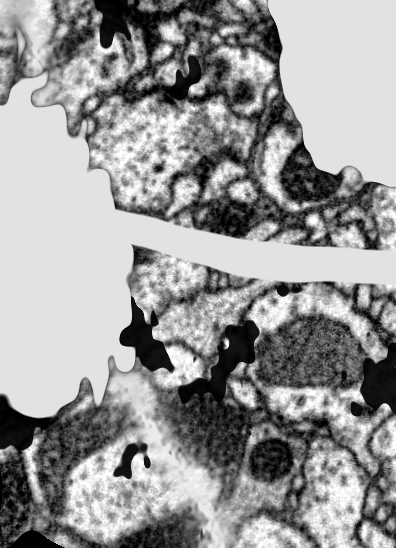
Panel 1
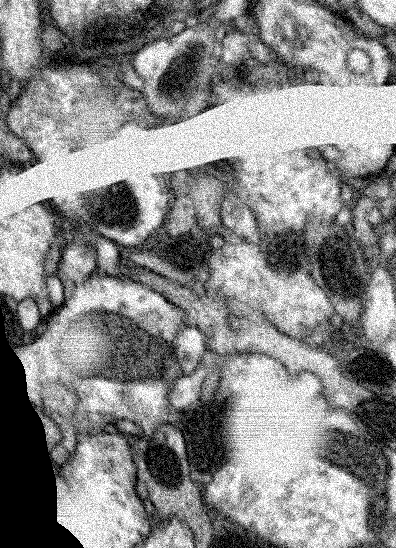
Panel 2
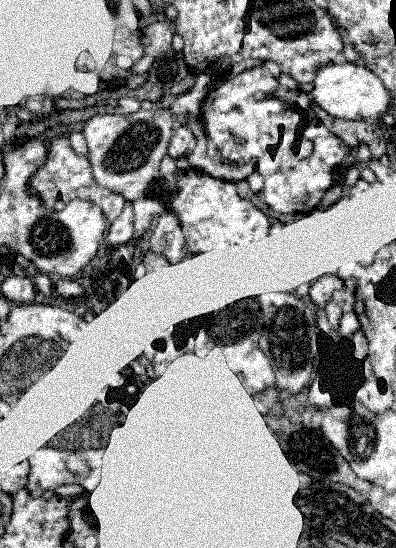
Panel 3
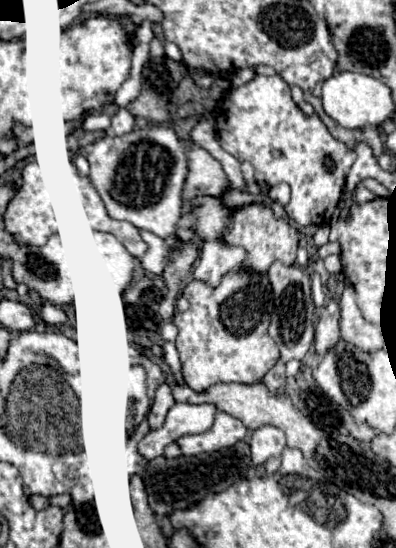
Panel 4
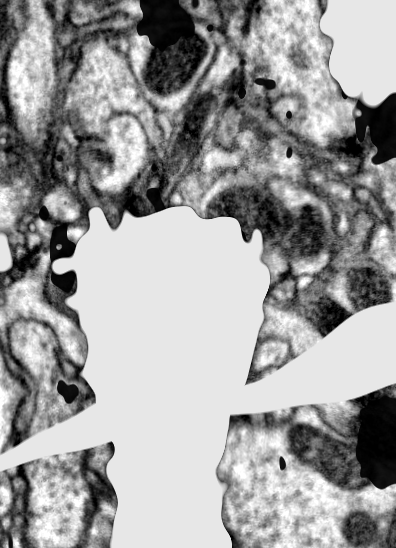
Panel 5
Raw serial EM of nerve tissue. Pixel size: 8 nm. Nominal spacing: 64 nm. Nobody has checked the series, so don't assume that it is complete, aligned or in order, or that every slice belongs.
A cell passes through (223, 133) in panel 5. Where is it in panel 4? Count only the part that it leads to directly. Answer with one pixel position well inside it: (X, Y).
(213, 216)

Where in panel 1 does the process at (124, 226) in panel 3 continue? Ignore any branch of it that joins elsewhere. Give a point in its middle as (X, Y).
(244, 189)

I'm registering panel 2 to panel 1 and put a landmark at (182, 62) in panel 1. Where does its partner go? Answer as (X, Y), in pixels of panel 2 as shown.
(227, 37)

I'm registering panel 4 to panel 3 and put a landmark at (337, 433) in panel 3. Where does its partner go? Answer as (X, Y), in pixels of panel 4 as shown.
(335, 385)

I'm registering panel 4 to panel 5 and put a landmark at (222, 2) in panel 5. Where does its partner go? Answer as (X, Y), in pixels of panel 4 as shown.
(181, 107)

